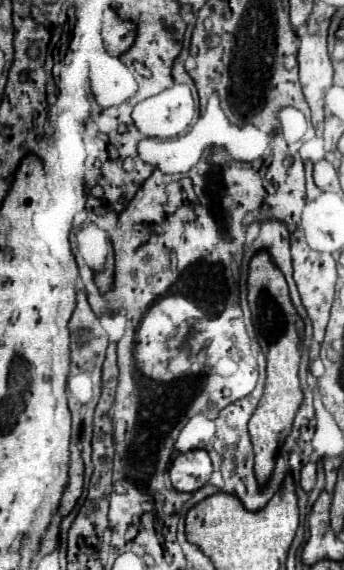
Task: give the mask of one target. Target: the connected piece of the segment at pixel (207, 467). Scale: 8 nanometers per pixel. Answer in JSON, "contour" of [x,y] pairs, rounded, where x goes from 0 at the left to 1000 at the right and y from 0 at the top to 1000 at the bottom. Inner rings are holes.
{"contour":[[[552,789],[506,804],[494,846],[517,863],[570,863],[610,842],[616,825],[616,807],[599,789]]]}

